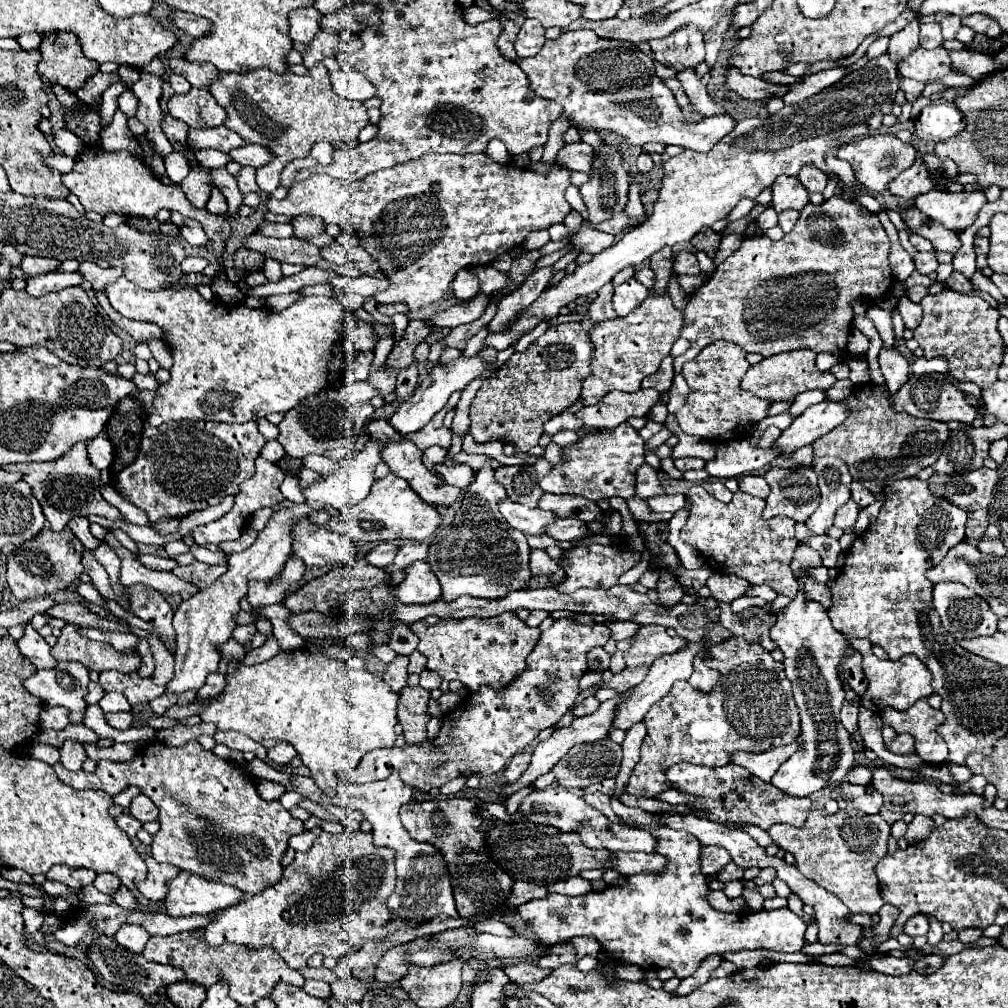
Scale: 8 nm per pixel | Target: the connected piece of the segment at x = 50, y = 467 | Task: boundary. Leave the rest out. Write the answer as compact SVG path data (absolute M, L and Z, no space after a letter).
M76 443L68 455L48 463L16 463L4 465L6 471L20 471L24 481L34 489L34 495L42 503L46 519L52 523L52 531L62 531L74 517L100 515L112 521L120 521L120 511L112 507L100 493L100 471L88 463L88 443Z

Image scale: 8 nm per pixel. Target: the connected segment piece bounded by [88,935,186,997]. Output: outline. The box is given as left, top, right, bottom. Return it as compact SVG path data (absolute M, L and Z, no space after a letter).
M100 935L94 945L88 949L88 957L90 961L96 965L98 969L98 975L110 983L110 985L116 985L120 987L122 991L128 991L128 993L138 993L142 997L146 995L154 995L156 991L160 991L162 987L168 987L172 983L178 983L178 981L186 981L184 979L184 973L176 967L170 967L170 965L156 965L156 963L150 963L146 961L142 955L136 955L132 951L126 951L124 947L120 947L112 937L104 937Z

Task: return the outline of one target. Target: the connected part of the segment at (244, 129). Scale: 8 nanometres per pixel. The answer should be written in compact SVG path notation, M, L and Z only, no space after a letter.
M322 63L314 69L310 69L308 75L304 75L304 77L298 77L292 73L290 75L274 75L268 69L254 69L248 73L222 73L220 79L216 83L212 83L210 93L214 95L218 105L222 105L228 111L228 119L224 123L228 129L236 131L248 143L266 145L274 153L274 159L268 165L256 169L256 181L258 181L260 189L266 193L276 191L276 187L280 183L280 171L284 169L284 165L292 159L306 157L314 143L318 143L318 141L326 141L326 143L356 141L360 129L364 129L368 125L368 109L364 107L364 103L346 101L340 95L336 95L332 91L330 75Z

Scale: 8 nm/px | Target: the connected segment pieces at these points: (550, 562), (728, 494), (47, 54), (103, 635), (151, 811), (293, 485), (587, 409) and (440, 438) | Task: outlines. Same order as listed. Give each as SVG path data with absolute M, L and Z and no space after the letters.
M542 549L530 551L530 569L532 575L548 575L552 583L560 583L560 579L564 577L564 569L554 559L550 559L548 553Z
M704 481L702 487L704 487L712 497L716 497L718 501L730 501L730 499L732 499L732 491L728 491L722 481Z
M54 33L44 37L40 43L40 53L40 77L70 91L78 91L92 75L100 71L100 63L84 57L78 39L72 33Z
M82 627L80 633L84 637L92 637L96 641L106 641L110 643L116 651L132 651L138 645L138 637L132 633L116 633L116 631L102 631L102 629L92 629L92 627Z
M142 793L132 801L130 813L138 821L142 821L142 823L148 823L148 821L156 821L158 819L158 807L146 795L142 795Z
M286 471L286 479L284 479L280 491L284 493L284 497L286 497L288 501L294 501L294 503L297 504L305 502L302 491L300 491L300 485L298 485L298 477L296 477L294 473L290 473L290 471Z
M638 389L634 393L612 391L604 395L600 403L584 405L576 413L576 419L580 419L588 431L612 431L630 417L646 417L656 401L656 389Z
M428 423L420 431L414 431L412 435L408 435L408 439L422 451L432 447L432 445L440 445L444 449L450 449L452 431L446 429L446 427L434 427L432 423Z

